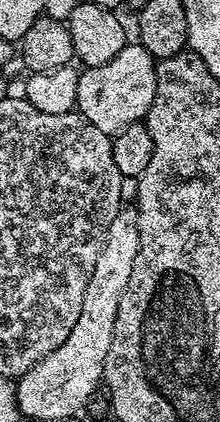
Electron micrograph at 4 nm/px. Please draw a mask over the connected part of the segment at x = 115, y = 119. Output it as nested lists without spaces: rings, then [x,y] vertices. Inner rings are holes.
[[[129,44],[125,48],[121,48],[121,52],[117,52],[117,56],[113,56],[113,60],[109,60],[105,64],[86,67],[77,80],[78,113],[82,114],[85,120],[89,120],[89,124],[93,124],[93,128],[101,128],[101,132],[112,136],[121,133],[129,124],[143,122],[153,104],[153,96],[157,92],[156,61],[157,59],[144,46]]]

